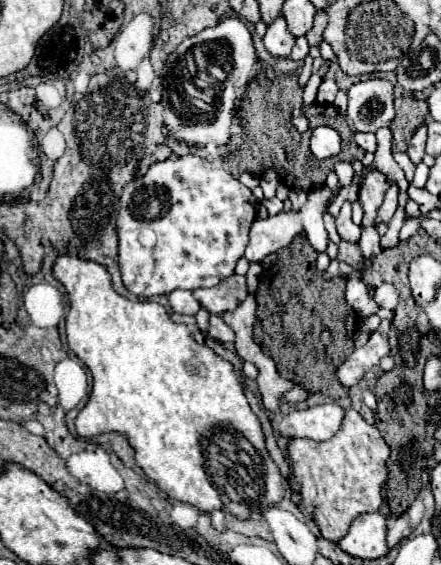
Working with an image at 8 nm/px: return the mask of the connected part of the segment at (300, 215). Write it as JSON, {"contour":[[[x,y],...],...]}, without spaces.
{"contour":[[[323,184],[323,186],[317,186],[317,188],[311,188],[307,192],[307,202],[301,206],[299,212],[295,210],[289,210],[289,212],[279,212],[275,216],[269,216],[269,218],[257,218],[251,226],[251,234],[249,234],[249,244],[245,248],[245,258],[249,262],[261,262],[265,256],[269,254],[275,254],[279,252],[281,248],[289,246],[295,236],[299,234],[305,234],[305,238],[311,242],[311,246],[317,250],[317,252],[325,252],[327,248],[327,232],[325,232],[325,226],[323,226],[323,214],[327,212],[327,208],[333,204],[335,200],[335,192]]]}

